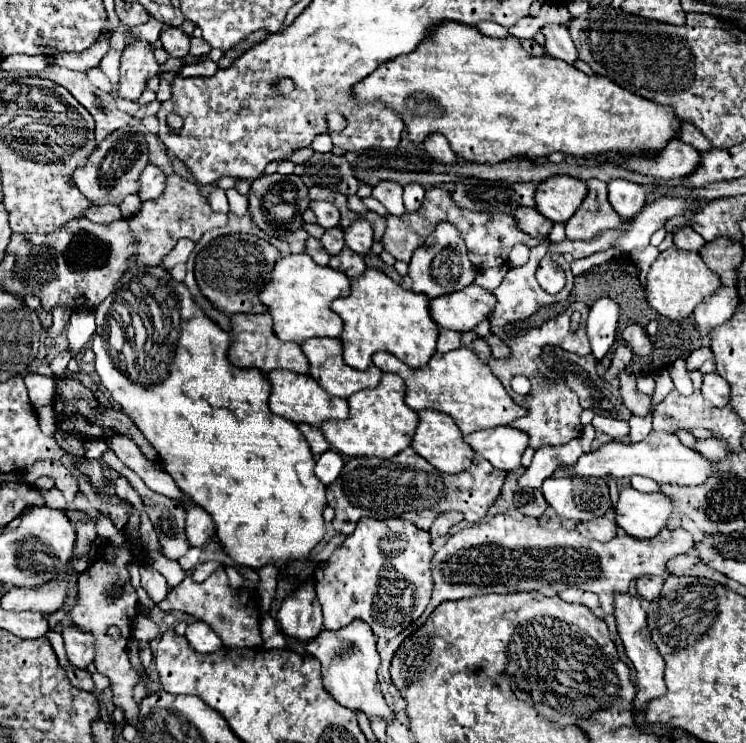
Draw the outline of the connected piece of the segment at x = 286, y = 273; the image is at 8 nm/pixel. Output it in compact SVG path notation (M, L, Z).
M306 253L284 255L272 269L272 279L260 291L260 303L272 315L272 329L280 341L302 343L312 337L340 337L342 319L330 311L330 301L346 297L350 281L344 273L316 265Z

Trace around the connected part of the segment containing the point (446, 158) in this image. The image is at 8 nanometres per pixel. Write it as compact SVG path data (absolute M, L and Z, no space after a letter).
M430 133L430 135L424 139L424 147L426 147L426 151L428 151L434 159L438 159L438 161L444 163L444 165L450 165L452 161L456 161L454 151L450 149L446 137L440 135L440 133Z

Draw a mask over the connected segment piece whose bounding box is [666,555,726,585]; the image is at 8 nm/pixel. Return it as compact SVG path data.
M676 555L666 563L666 569L670 575L694 575L694 577L706 577L716 583L726 583L726 577L722 573L714 573L710 567L700 563L694 555Z

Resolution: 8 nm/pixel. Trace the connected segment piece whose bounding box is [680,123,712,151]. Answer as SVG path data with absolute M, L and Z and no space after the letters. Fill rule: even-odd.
M684 123L684 125L682 125L680 139L684 139L684 141L690 143L690 145L694 145L698 151L708 151L708 149L712 149L712 143L710 143L708 139L704 139L704 135L700 135L700 131L698 131L694 125L690 125L690 123Z

